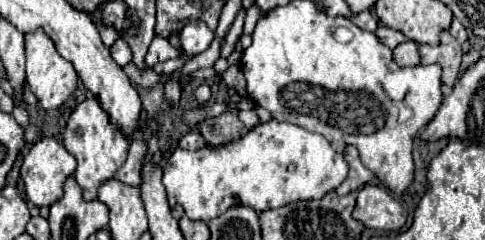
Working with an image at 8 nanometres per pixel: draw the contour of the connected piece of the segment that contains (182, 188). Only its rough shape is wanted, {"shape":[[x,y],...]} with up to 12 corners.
{"shape":[[270,120],[176,148],[170,206],[210,222],[320,200],[348,176],[330,142]]}

